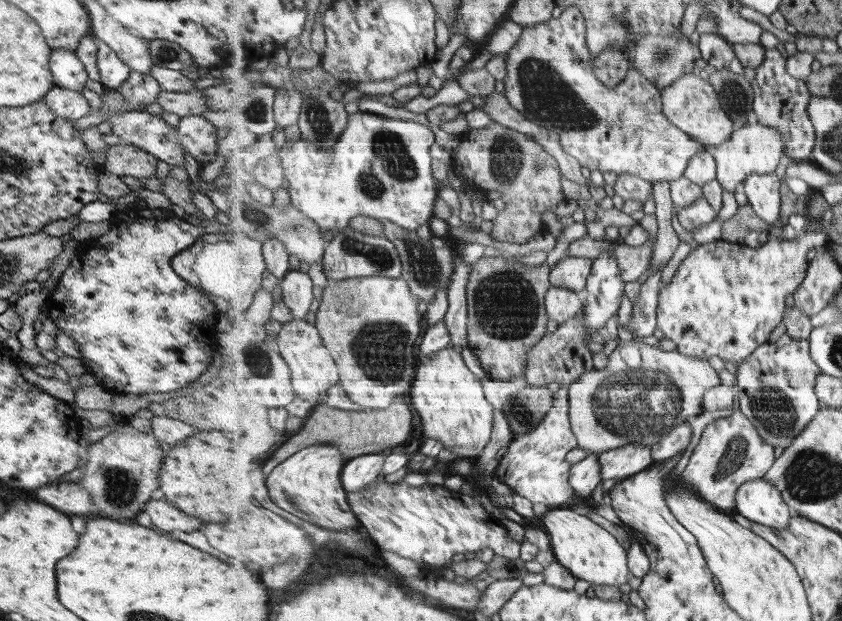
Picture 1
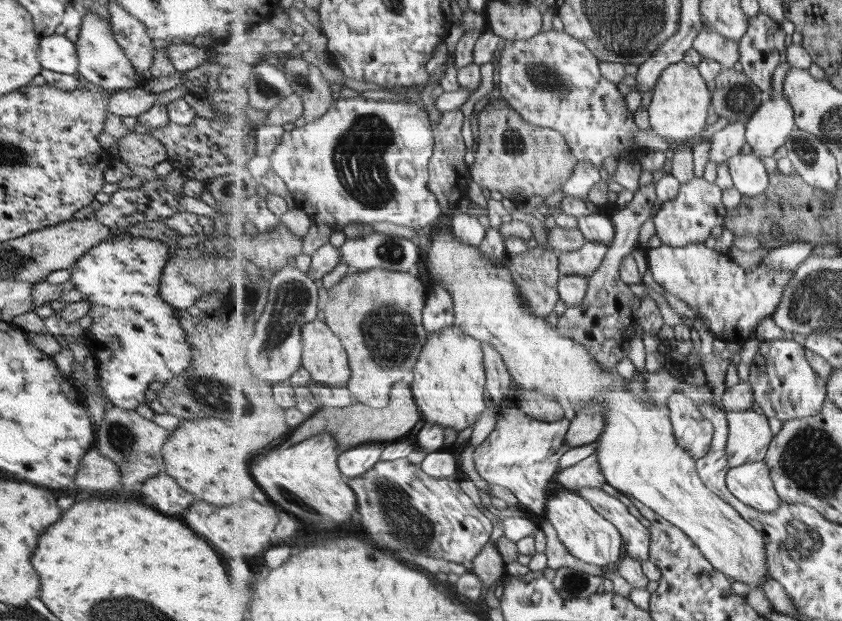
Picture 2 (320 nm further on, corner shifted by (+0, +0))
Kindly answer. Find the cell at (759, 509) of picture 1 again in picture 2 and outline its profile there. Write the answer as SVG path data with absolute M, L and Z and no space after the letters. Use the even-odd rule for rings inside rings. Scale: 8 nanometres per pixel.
M765 461L730 468L726 483L738 499L761 512L775 512L783 504Z

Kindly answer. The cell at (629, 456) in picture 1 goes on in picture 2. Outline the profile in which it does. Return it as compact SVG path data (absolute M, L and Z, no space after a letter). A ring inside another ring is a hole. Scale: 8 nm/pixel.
M596 452L579 462L579 464L559 472L556 480L562 488L574 492L578 492L581 488L587 488L588 486L601 488L606 483Z

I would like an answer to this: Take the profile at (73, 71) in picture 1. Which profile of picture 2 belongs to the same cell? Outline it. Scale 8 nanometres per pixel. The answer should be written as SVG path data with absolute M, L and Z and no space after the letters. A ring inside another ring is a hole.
M53 33L41 37L36 57L43 69L70 75L77 73L75 45L65 35Z

